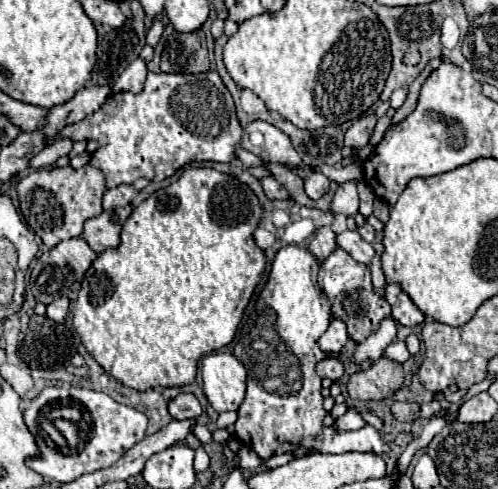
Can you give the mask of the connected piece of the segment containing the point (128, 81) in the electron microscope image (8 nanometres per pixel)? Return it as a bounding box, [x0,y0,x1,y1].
[111,57,147,93]

